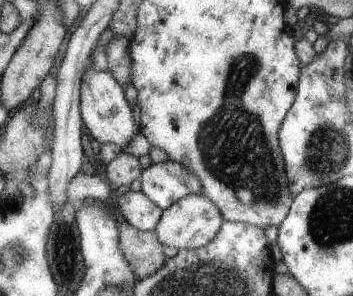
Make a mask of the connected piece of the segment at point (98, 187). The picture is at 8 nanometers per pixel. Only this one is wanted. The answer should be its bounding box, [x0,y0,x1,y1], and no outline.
[67,171,114,203]

